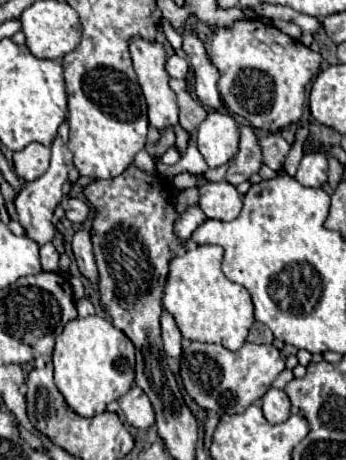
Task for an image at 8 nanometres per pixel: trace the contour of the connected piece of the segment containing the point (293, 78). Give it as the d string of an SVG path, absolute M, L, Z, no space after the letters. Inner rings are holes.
M249 19L235 23L231 29L215 31L211 61L221 75L217 89L227 111L245 117L255 129L275 133L299 121L305 103L305 85L317 75L321 55L277 27Z

